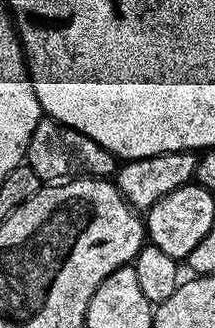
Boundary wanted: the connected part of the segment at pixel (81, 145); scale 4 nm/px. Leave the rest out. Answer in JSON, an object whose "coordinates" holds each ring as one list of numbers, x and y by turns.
{"coordinates":[[44,116,37,124,37,132,29,140,25,159,26,165,37,172,40,183,54,184,69,178,105,178,110,179,117,170,117,159,110,154,97,140,89,140,72,126,62,126,59,122]]}

